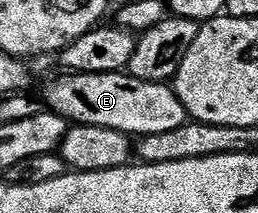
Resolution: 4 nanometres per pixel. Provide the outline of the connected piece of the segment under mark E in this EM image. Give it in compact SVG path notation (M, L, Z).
M79 72L76 74L61 74L54 84L49 84L43 94L48 111L57 113L64 120L73 124L87 126L103 126L107 130L119 130L123 134L140 138L151 134L164 134L187 123L185 107L179 102L177 93L165 82L147 82L125 72Z

